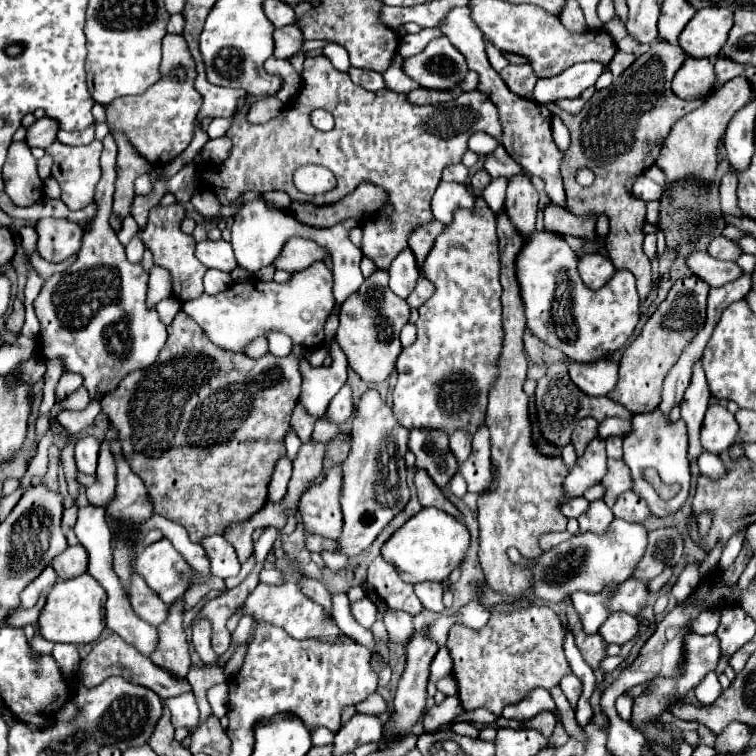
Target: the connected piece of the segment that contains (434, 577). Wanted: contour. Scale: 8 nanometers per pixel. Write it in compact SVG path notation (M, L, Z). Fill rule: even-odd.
M423 508L421 512L411 516L397 532L393 532L393 536L383 544L381 556L409 584L443 582L459 566L467 548L469 532L459 520L441 510Z

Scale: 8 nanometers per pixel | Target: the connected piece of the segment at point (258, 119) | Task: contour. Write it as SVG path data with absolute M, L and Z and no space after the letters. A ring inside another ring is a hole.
M271 96L271 98L265 98L265 100L255 102L255 104L251 106L247 118L249 118L249 122L253 122L253 124L269 122L271 118L275 118L275 116L281 112L281 108L283 108L281 100L275 98L275 96Z

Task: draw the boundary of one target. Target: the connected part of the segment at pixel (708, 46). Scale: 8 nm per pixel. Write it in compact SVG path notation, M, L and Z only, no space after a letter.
M707 6L701 8L679 34L681 48L693 58L717 56L733 26L733 12Z

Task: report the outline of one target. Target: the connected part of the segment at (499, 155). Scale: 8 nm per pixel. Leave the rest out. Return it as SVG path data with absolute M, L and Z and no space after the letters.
M499 144L495 152L491 152L489 156L485 156L485 164L483 168L489 172L489 176L495 178L507 178L511 180L513 176L519 176L523 170L521 166L517 166L517 162L513 162L513 158L509 158L509 154L505 152L505 148Z

